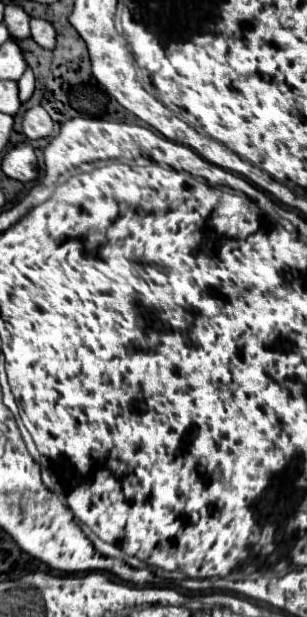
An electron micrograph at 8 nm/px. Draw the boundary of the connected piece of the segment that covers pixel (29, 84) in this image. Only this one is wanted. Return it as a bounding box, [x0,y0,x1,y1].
[18,68,36,102]

